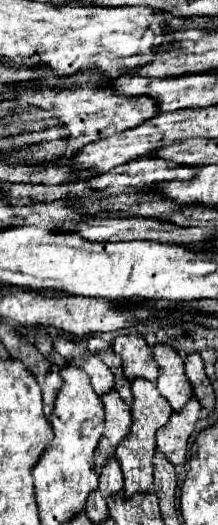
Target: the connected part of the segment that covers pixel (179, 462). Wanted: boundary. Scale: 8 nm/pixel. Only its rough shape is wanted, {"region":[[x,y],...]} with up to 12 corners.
{"region":[[190,398],[156,432],[158,452],[184,466],[188,438],[200,414]]}

